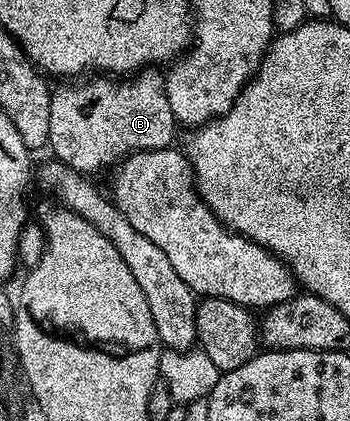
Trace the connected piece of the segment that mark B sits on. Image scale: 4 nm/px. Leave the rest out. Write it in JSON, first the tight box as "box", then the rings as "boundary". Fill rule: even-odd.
{"box":[47,67,177,175],"boundary":[[[148,67],[140,69],[134,75],[124,76],[122,79],[116,79],[111,75],[95,75],[90,79],[75,79],[70,83],[63,83],[60,89],[56,88],[51,95],[51,110],[49,111],[49,139],[47,140],[50,152],[54,160],[65,163],[73,171],[82,173],[84,175],[95,175],[91,173],[99,173],[102,169],[110,170],[112,166],[128,157],[131,153],[140,153],[141,151],[149,151],[150,149],[166,149],[172,144],[171,141],[175,137],[175,129],[177,130],[177,122],[173,115],[173,107],[169,107],[169,95],[165,95],[165,83],[167,82],[166,76],[160,72],[158,68]]]}

